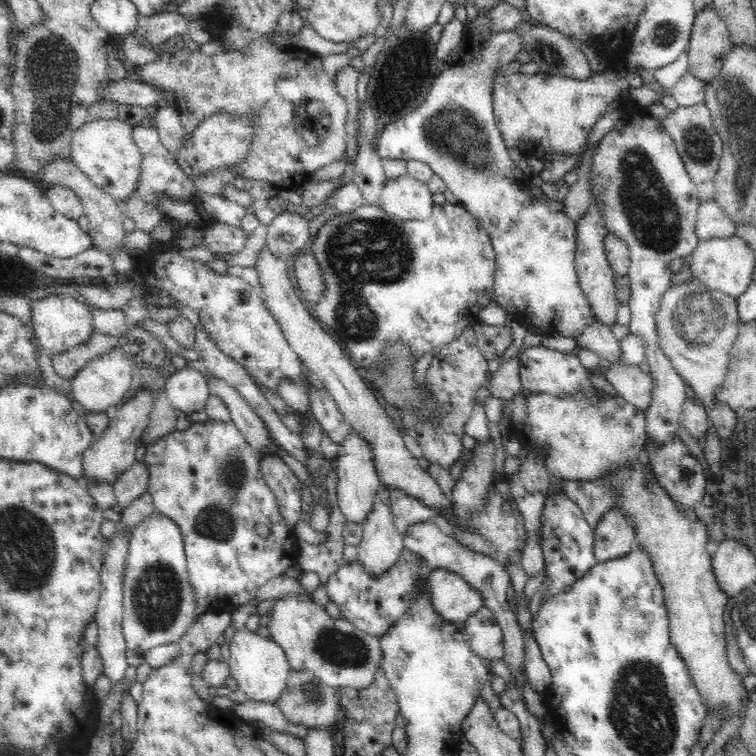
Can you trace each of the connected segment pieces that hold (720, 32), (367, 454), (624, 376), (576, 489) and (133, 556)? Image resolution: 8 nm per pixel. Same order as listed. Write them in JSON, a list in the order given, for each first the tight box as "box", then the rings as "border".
[{"box":[687,6,733,80],"border":[[[712,6],[697,12],[687,46],[688,68],[698,80],[718,76],[726,55],[733,47],[728,28]]]},{"box":[336,430,381,524],"border":[[[352,430],[350,436],[338,447],[338,456],[336,457],[336,498],[338,508],[343,512],[347,522],[362,524],[366,516],[372,510],[372,504],[376,492],[380,489],[381,482],[374,467],[374,455],[370,445],[355,430]]]},{"box":[604,365,654,411],"border":[[[609,365],[604,369],[604,378],[623,400],[630,402],[635,408],[644,411],[650,407],[654,383],[651,375],[642,373],[638,365]]]},{"box":[561,480,616,529],"border":[[[562,480],[561,486],[568,498],[582,509],[584,518],[593,529],[602,514],[615,506],[616,495],[608,487],[602,487],[602,484],[598,482]]]},{"box":[122,511,196,654],"border":[[[154,511],[131,532],[122,575],[122,607],[124,607],[122,628],[127,648],[138,654],[155,646],[178,643],[181,636],[186,634],[190,625],[196,620],[193,614],[196,610],[196,599],[189,583],[182,535],[178,525],[174,524],[168,516]]]}]

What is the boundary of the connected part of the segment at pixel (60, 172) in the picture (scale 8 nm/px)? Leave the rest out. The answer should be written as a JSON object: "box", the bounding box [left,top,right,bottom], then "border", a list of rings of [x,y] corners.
{"box":[41,158,126,253],"border":[[[54,158],[42,168],[41,184],[62,185],[70,188],[80,199],[83,214],[88,217],[89,225],[87,233],[90,235],[94,248],[106,253],[112,252],[114,248],[119,248],[125,236],[123,222],[126,218],[124,208],[121,203],[113,199],[112,196],[100,190],[74,163],[72,160]]]}

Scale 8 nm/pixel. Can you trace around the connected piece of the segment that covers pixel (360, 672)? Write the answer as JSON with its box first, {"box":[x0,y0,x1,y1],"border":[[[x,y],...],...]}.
{"box":[268,593,382,690],"border":[[[310,593],[299,595],[275,599],[268,611],[269,638],[282,647],[289,668],[314,673],[317,679],[337,690],[340,687],[368,688],[373,683],[374,673],[382,667],[379,638],[356,628],[344,617],[337,620],[328,615],[324,608],[313,602]]]}

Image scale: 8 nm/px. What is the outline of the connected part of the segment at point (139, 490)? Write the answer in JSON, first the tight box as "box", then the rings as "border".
{"box":[113,462,148,509],"border":[[[135,462],[113,482],[114,499],[122,509],[130,506],[133,500],[142,496],[148,488],[148,467],[144,462]]]}

